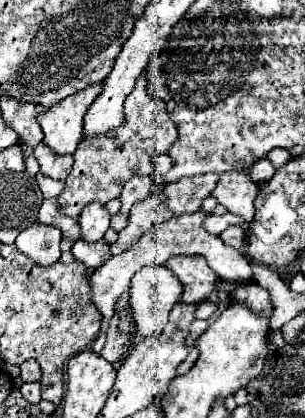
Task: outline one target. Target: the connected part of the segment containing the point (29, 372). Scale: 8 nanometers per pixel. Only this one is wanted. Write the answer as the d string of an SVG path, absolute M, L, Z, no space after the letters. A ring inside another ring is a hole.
M30 359L30 361L22 363L22 365L20 365L20 369L22 369L20 379L22 379L24 383L26 383L26 381L40 381L40 377L42 377L40 365L38 365L38 361L34 361L34 359Z

